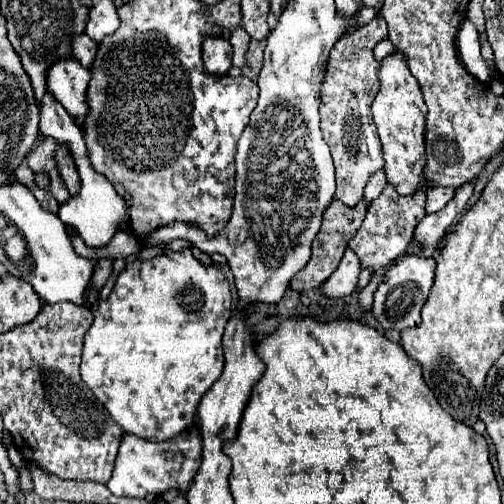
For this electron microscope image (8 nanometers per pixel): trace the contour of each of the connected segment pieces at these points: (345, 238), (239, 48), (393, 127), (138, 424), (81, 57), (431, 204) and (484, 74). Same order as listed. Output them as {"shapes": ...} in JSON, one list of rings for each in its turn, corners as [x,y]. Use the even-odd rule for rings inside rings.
{"shapes":[[[[332,201],[330,207],[324,211],[324,219],[322,219],[322,225],[320,225],[320,231],[312,243],[312,259],[306,263],[306,267],[302,271],[298,271],[292,281],[290,281],[290,287],[294,291],[308,291],[308,289],[314,289],[314,287],[320,287],[330,275],[332,271],[338,267],[344,251],[346,251],[346,243],[350,241],[350,237],[354,235],[354,231],[358,231],[360,223],[364,221],[364,215],[366,215],[366,203],[360,201],[356,207],[344,207],[342,203],[338,201]]],[[[236,29],[236,31],[230,35],[230,43],[232,43],[232,49],[234,49],[232,63],[234,63],[236,67],[244,67],[248,43],[250,43],[250,35],[248,35],[244,29]]],[[[400,51],[388,55],[380,67],[380,91],[372,103],[374,123],[384,151],[384,173],[390,185],[400,195],[414,195],[428,179],[424,175],[426,151],[424,151],[424,129],[426,129],[426,105],[418,87],[418,81],[412,77],[408,63]]],[[[190,249],[166,251],[146,261],[136,259],[120,271],[112,293],[94,311],[94,323],[84,337],[82,381],[126,433],[168,441],[190,427],[202,395],[222,373],[222,333],[230,313],[232,295],[224,273],[214,265],[202,265]]],[[[76,35],[72,39],[72,55],[82,67],[90,69],[90,63],[94,63],[96,51],[98,51],[98,45],[88,35]]],[[[430,187],[426,199],[426,213],[440,211],[454,197],[454,191],[454,187]]],[[[466,19],[462,23],[462,27],[458,29],[456,51],[458,51],[460,63],[470,71],[470,75],[474,75],[482,83],[490,83],[492,81],[492,73],[490,73],[486,61],[480,55],[478,31],[476,31],[476,27],[474,27],[474,23],[470,19]]]]}

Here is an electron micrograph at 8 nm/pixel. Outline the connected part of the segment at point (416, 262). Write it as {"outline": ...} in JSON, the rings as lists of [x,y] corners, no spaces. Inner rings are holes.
{"outline":[[[404,255],[400,261],[396,261],[388,273],[384,275],[382,283],[378,285],[374,293],[374,303],[372,303],[372,315],[376,321],[388,331],[404,331],[408,327],[418,327],[420,325],[420,307],[426,303],[430,287],[434,283],[434,259],[422,259],[418,255]]]}

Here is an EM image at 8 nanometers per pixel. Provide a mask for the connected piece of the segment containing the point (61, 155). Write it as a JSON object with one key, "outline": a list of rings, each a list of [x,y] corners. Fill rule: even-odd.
{"outline":[[[58,147],[58,161],[60,161],[60,175],[62,175],[62,179],[64,179],[64,185],[68,187],[68,191],[70,191],[70,195],[76,195],[76,191],[78,191],[78,171],[76,171],[76,165],[74,165],[74,161],[72,161],[72,155],[70,155],[70,151],[66,149],[66,147]]]}

